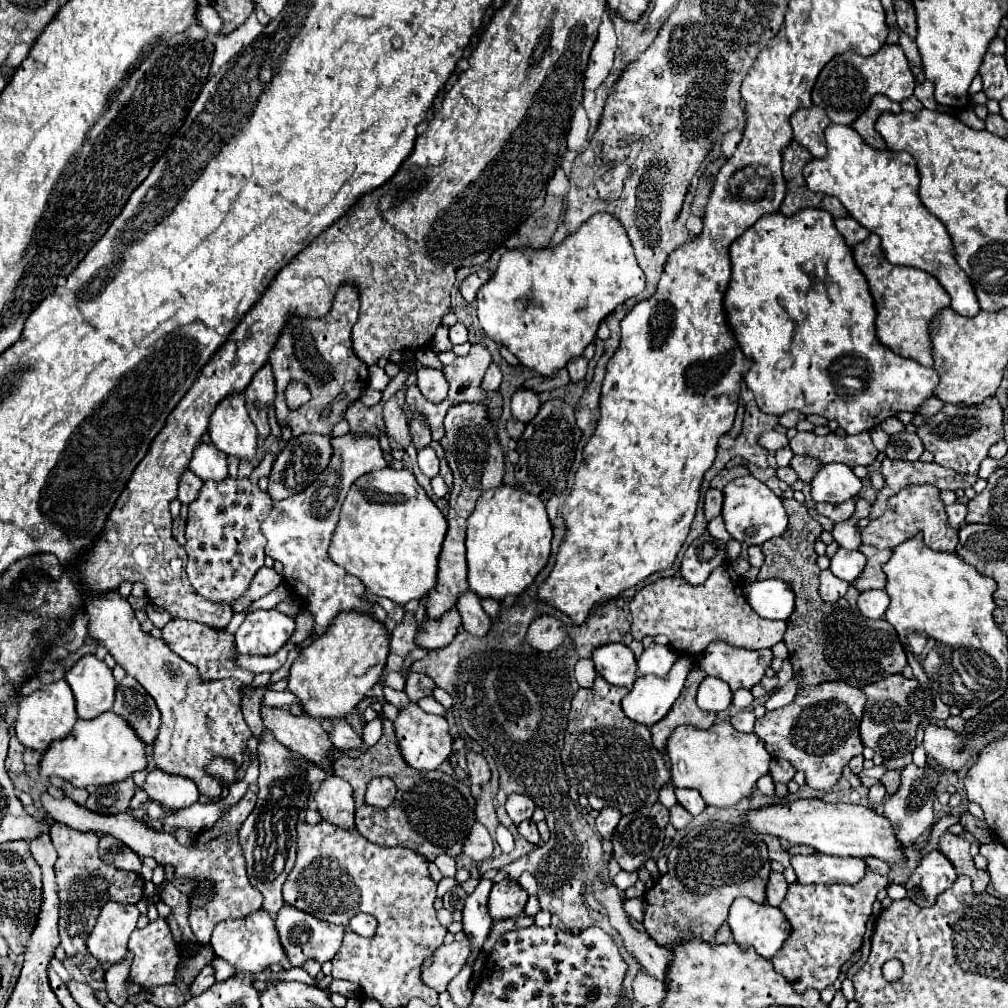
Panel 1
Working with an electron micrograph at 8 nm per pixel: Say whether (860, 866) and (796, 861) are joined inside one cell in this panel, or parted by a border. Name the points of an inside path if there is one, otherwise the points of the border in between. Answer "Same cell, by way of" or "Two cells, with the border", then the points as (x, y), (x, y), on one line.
Same cell, by way of (828, 865)

